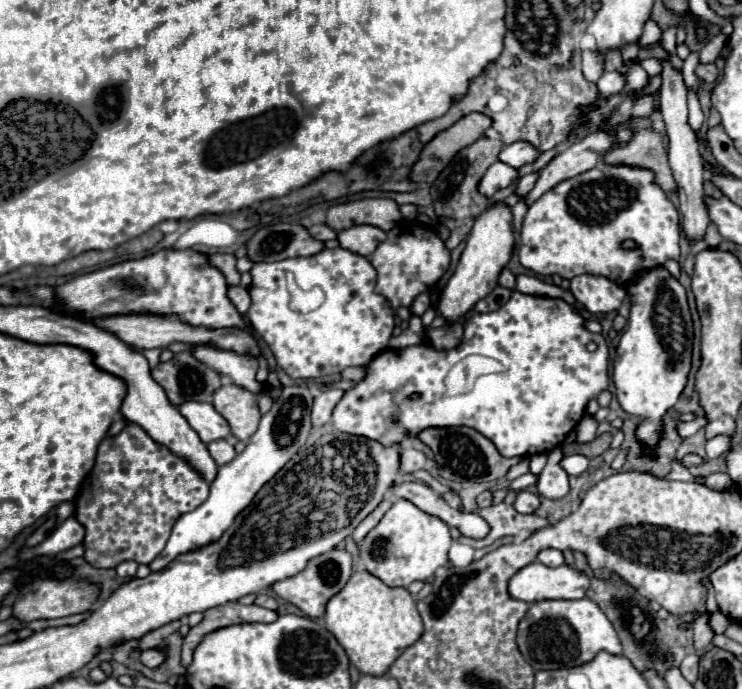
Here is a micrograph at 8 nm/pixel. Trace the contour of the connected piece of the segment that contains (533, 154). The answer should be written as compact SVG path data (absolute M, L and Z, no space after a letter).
M515 142L515 144L509 144L501 150L499 160L505 164L511 164L511 168L521 168L523 164L533 162L537 156L539 156L539 152L531 144Z

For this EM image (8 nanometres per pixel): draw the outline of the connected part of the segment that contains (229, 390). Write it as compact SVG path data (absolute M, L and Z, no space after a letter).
M227 382L215 392L213 406L229 422L233 438L247 442L257 430L261 418L257 408L257 394Z

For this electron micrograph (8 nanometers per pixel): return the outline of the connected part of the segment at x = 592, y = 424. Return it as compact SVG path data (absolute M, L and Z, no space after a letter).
M585 415L575 430L577 432L577 442L587 443L596 438L598 421L593 416Z

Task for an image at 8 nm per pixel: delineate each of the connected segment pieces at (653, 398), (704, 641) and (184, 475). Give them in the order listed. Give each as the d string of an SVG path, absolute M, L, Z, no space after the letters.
M663 266L637 276L627 292L631 294L631 314L617 346L613 382L621 408L637 418L635 438L643 448L643 456L653 458L665 430L663 416L677 404L687 384L691 370L693 322L685 288Z
M705 612L693 625L693 643L698 652L704 652L711 647L714 632L709 624L710 614Z
M129 422L117 436L105 436L97 450L95 466L75 498L75 518L85 528L83 558L93 568L115 568L125 560L151 564L165 548L171 528L185 512L195 510L209 496L209 482L181 456L157 444L139 424Z

